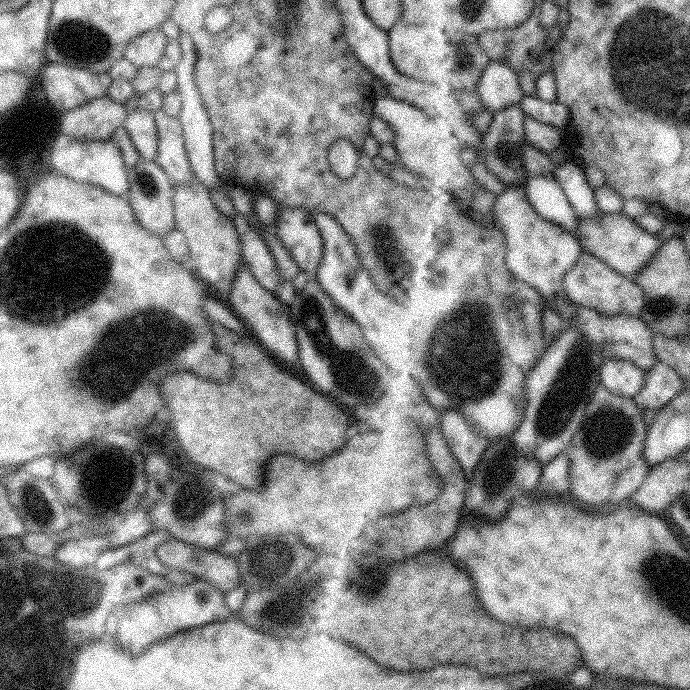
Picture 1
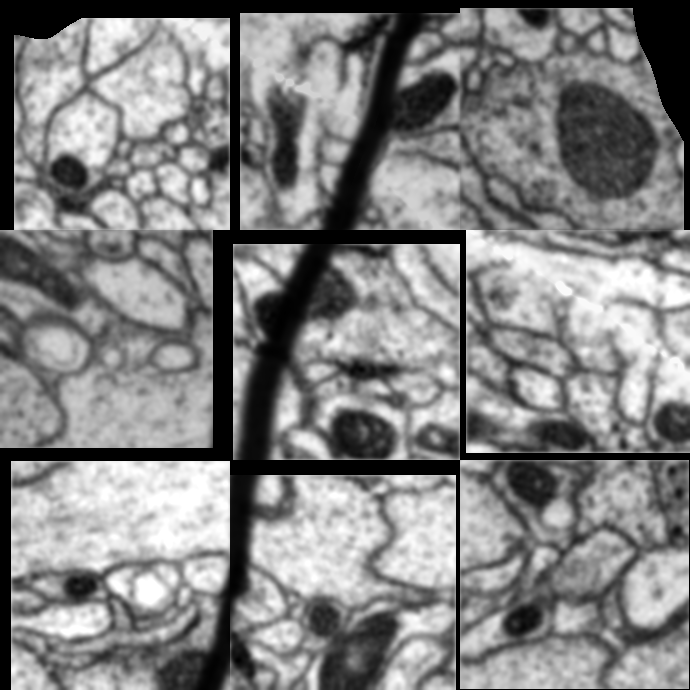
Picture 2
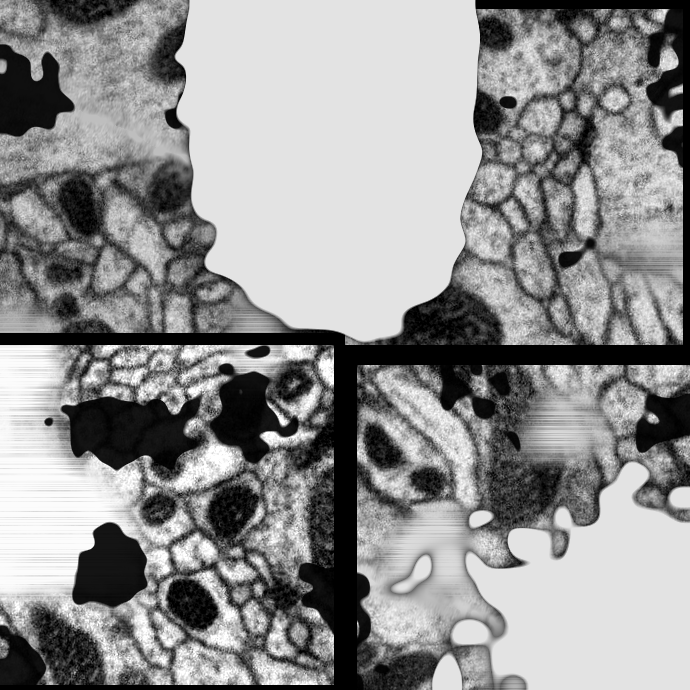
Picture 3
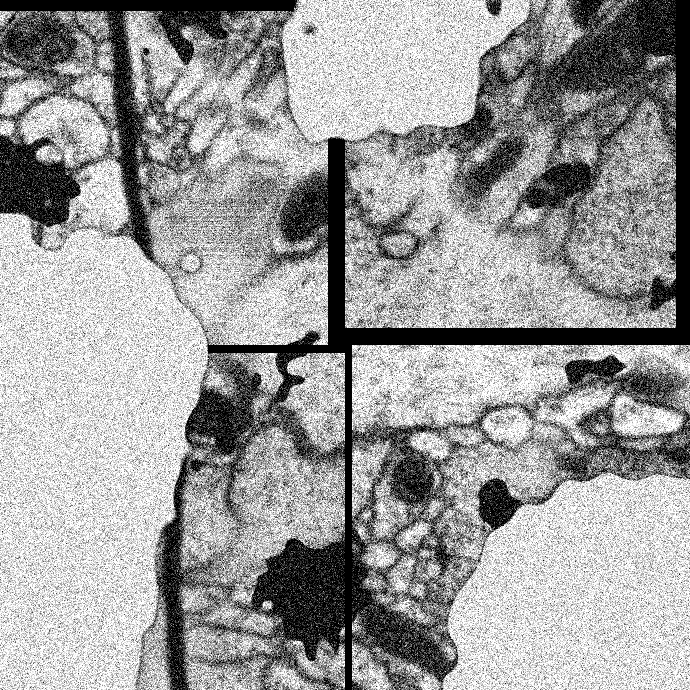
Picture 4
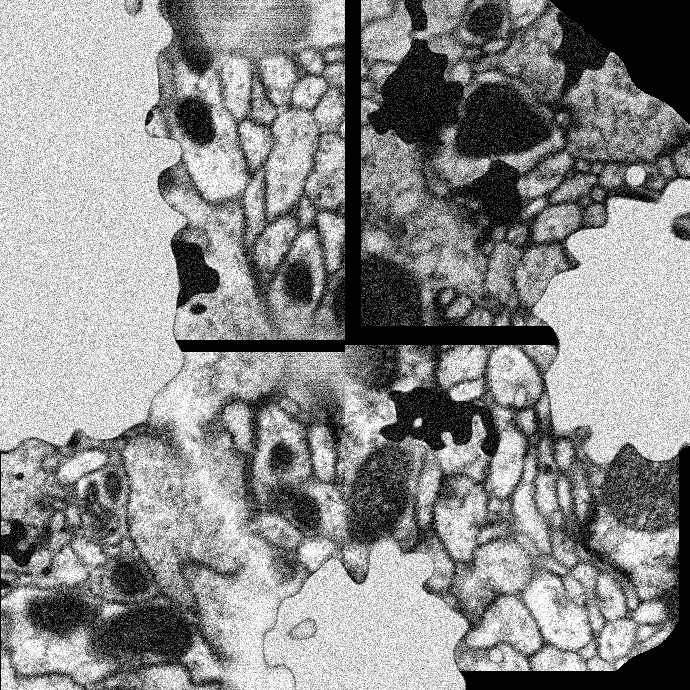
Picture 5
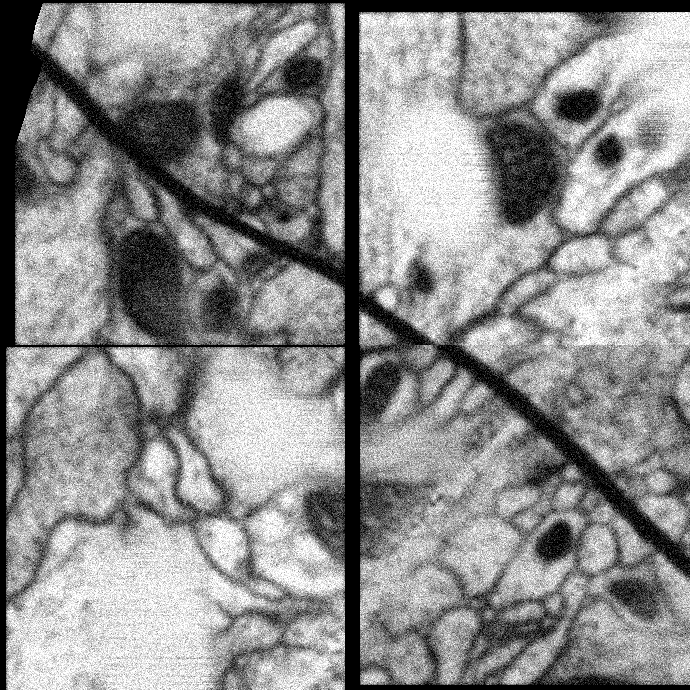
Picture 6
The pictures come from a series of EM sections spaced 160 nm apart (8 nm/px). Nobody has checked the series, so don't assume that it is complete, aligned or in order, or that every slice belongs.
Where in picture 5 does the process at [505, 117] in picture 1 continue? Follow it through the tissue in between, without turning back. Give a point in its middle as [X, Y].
[510, 447]

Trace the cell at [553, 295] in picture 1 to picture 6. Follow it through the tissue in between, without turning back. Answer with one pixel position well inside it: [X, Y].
[479, 553]

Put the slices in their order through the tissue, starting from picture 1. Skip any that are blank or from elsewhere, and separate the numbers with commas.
1, 3, 6, 5, 2, 4

